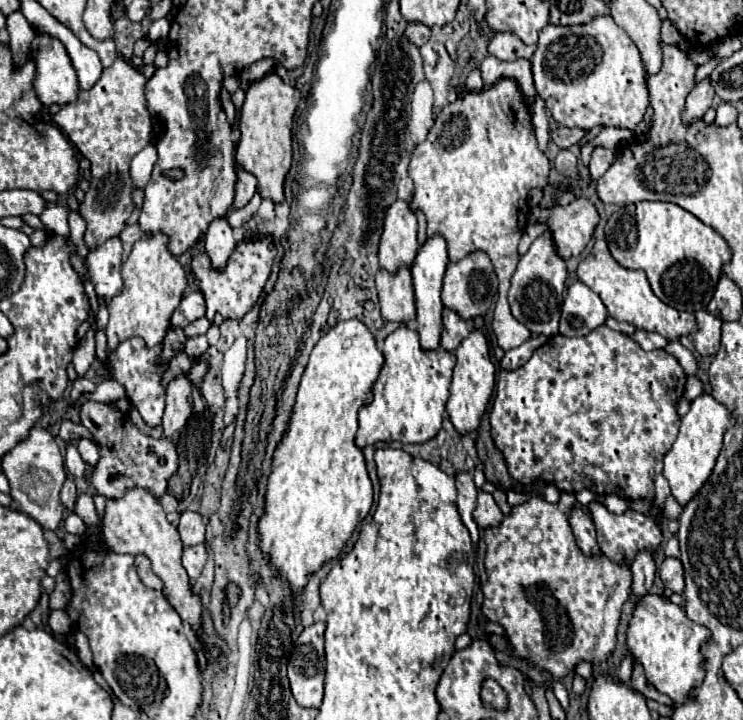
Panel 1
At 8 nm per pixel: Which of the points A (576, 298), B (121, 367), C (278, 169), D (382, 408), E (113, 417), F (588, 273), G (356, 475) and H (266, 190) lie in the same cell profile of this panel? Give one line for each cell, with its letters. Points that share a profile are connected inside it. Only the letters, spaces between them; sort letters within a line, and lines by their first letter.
A
B
C H
D
E
F
G

